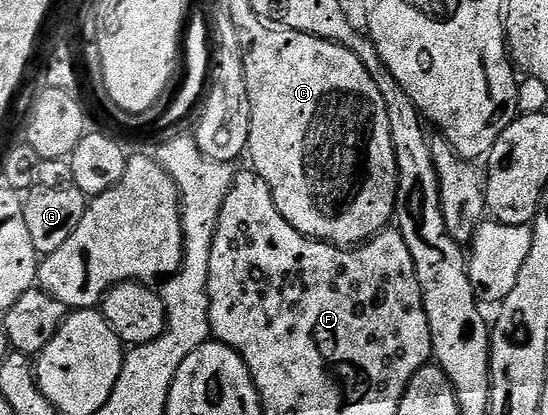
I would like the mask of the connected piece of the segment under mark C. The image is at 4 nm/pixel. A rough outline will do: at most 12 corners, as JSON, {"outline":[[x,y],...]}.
{"outline":[[356,51],[240,53],[252,171],[302,236],[390,227],[391,122]]}

